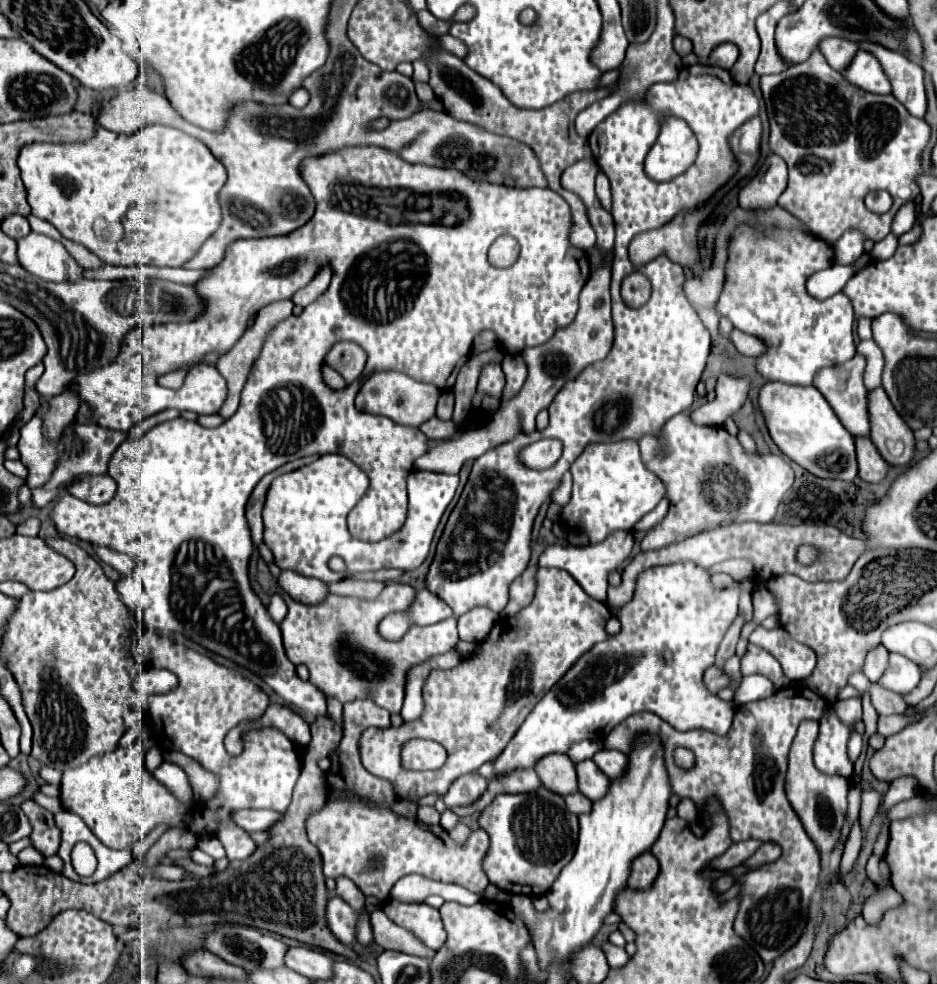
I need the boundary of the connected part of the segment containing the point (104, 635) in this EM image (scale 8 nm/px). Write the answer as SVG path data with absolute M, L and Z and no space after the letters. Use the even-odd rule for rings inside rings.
M48 538L46 542L76 564L76 574L70 582L52 592L28 592L20 598L20 606L6 626L2 658L20 684L24 708L34 726L32 756L46 766L66 770L68 766L88 762L96 754L116 750L124 732L144 722L148 696L132 690L132 682L146 668L146 658L140 648L134 614L120 600L114 582L106 578L100 564L66 538Z

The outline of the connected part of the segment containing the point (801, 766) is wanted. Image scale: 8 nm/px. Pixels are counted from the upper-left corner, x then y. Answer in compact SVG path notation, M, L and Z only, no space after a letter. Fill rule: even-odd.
M804 720L798 728L798 734L792 742L790 758L788 758L788 774L786 774L786 796L790 804L794 806L798 818L804 824L806 834L812 838L812 842L818 846L822 854L830 854L836 850L836 844L840 842L840 832L848 814L848 790L850 780L844 776L830 776L820 770L816 770L812 750L814 742L818 738L820 724L816 720Z

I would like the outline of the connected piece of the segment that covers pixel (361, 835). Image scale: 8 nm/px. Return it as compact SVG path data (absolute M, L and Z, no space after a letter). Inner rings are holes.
M354 700L354 702L348 702L348 706L344 704L344 736L342 736L342 742L338 744L336 752L330 754L330 760L332 760L332 766L330 770L326 772L328 776L328 786L332 790L352 790L356 792L358 796L364 796L364 802L370 802L370 804L350 804L350 802L342 802L342 804L334 804L334 802L328 802L324 804L322 810L318 810L316 814L312 814L306 822L306 828L308 828L308 838L310 842L320 850L322 854L322 862L324 862L324 874L328 878L336 878L336 876L348 876L350 880L356 882L356 886L366 894L366 896L376 896L378 900L386 902L388 900L388 892L390 888L396 884L396 880L400 880L402 876L406 874L422 874L424 878L430 878L430 880L438 880L438 882L452 882L452 884L460 884L464 888L468 888L470 892L482 892L486 886L488 886L488 876L484 874L484 868L482 868L482 862L484 862L484 856L488 854L488 846L490 846L490 838L484 830L474 830L468 838L468 844L466 848L460 848L452 842L452 838L448 836L448 832L442 828L442 826L428 826L420 820L408 820L408 818L400 818L396 816L388 804L392 802L392 798L396 798L392 786L386 782L386 780L380 780L372 774L368 774L360 762L360 750L358 750L358 744L360 744L361 733L368 728L368 726L380 726L380 728L388 728L390 726L390 714L388 710L372 704L370 700ZM372 856L382 856L382 866L376 868L374 872L366 872L368 868L368 862Z

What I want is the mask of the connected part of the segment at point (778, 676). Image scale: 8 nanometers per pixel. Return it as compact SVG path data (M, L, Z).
M752 642L748 644L748 652L742 658L742 676L748 676L748 674L768 676L778 690L790 684L790 680L782 674L780 662L768 650L764 650Z

